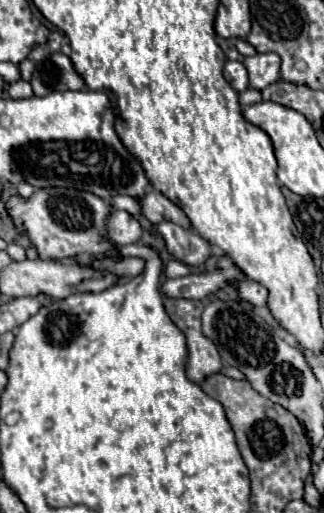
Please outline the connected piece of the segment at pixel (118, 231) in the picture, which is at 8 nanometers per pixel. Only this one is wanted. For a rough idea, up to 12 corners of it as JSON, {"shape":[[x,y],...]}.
{"shape":[[126,211],[108,217],[108,239],[116,245],[138,243],[140,223]]}

